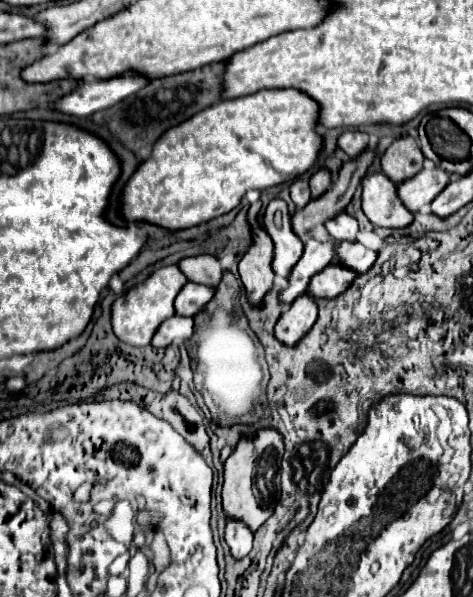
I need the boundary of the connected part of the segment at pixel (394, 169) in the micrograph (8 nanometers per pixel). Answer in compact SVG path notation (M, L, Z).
M412 136L394 140L382 154L382 170L394 184L402 184L404 180L416 176L422 170L422 162L424 154Z

